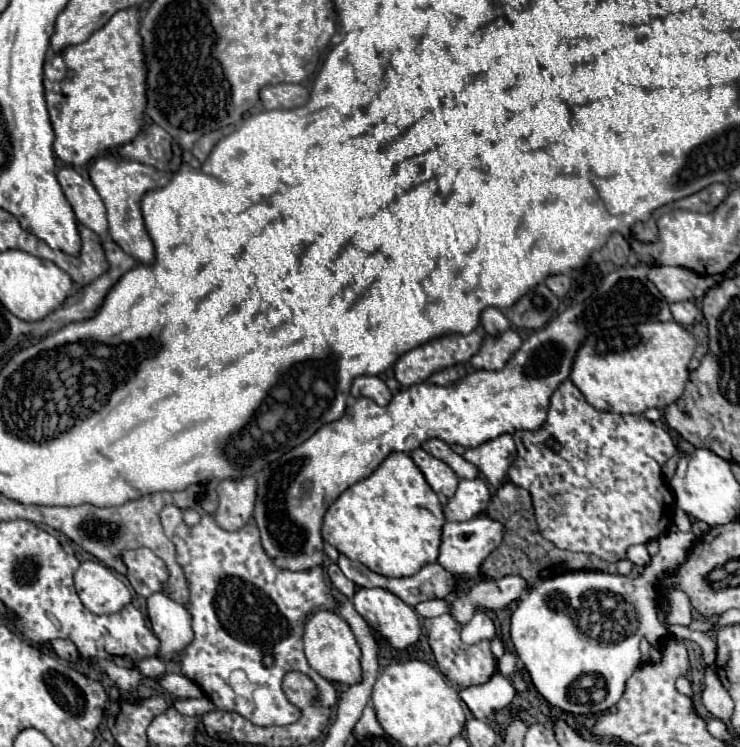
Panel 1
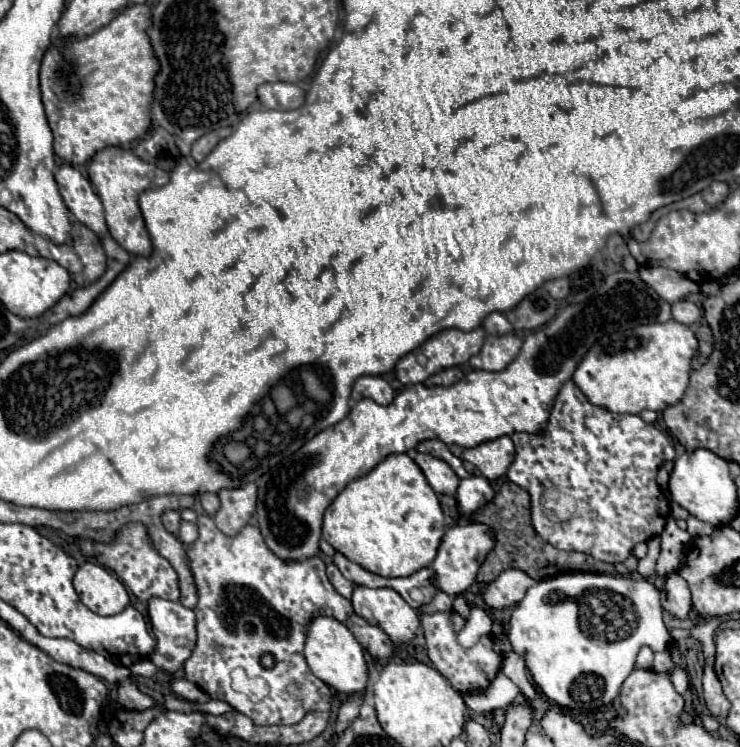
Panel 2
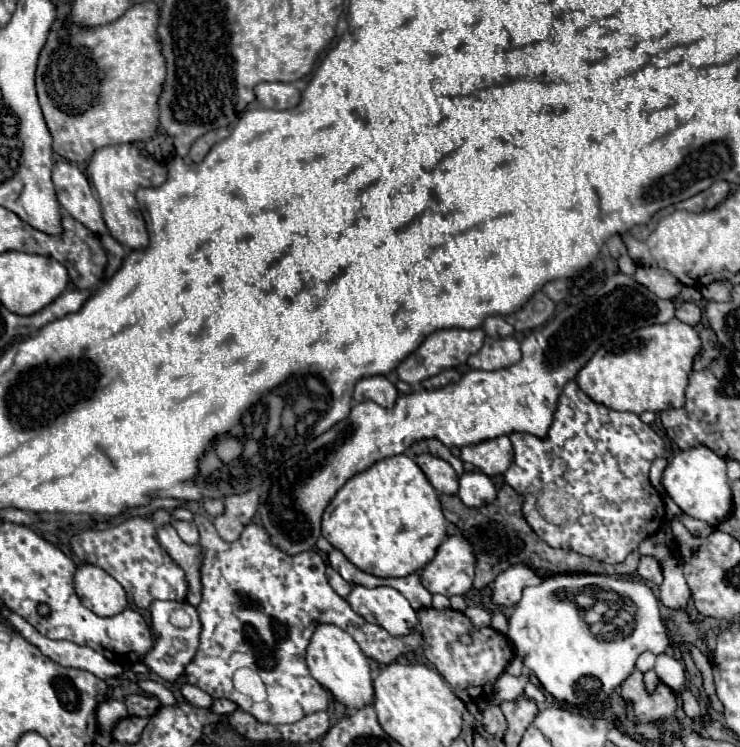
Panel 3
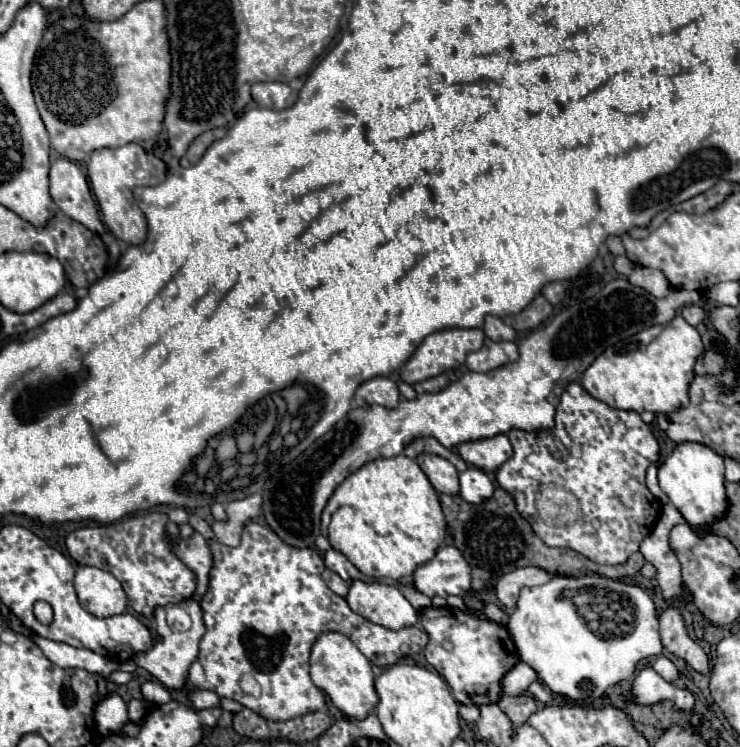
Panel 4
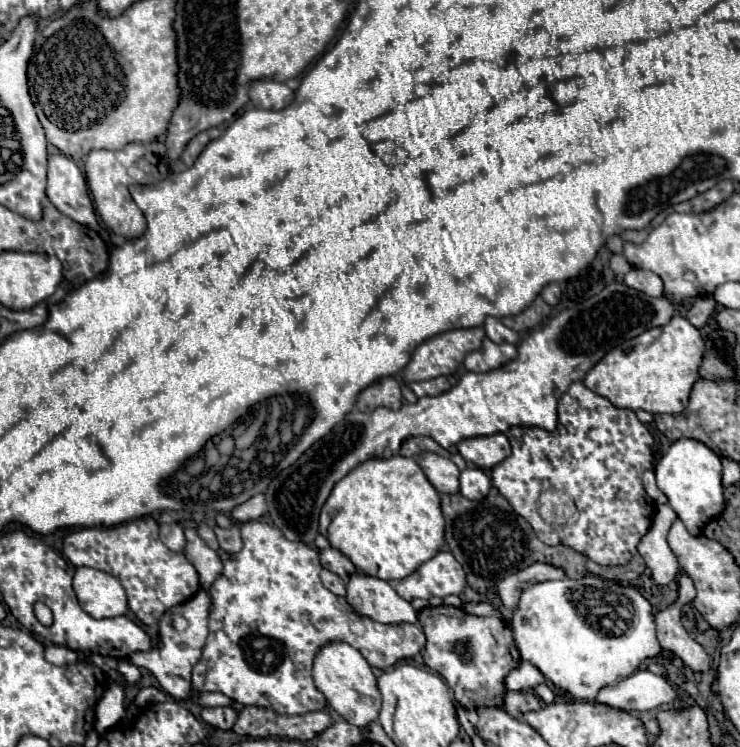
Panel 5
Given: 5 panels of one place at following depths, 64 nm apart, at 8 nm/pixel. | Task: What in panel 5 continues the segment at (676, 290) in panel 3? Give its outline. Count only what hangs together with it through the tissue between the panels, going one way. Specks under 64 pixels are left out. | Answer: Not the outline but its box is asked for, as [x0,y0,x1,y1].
[624,268,664,296]

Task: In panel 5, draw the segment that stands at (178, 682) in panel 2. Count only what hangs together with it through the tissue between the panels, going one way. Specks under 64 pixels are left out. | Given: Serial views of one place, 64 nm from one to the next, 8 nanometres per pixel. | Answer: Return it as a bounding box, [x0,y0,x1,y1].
[198,692,232,706]

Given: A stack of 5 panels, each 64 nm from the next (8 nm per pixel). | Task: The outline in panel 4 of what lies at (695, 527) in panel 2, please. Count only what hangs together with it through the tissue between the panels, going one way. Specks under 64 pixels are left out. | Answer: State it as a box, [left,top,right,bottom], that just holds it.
[640,504,686,604]

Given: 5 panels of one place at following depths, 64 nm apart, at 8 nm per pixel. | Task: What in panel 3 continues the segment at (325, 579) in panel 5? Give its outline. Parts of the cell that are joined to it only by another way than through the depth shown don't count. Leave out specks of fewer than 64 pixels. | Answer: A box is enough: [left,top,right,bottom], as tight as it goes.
[326,566,352,598]

